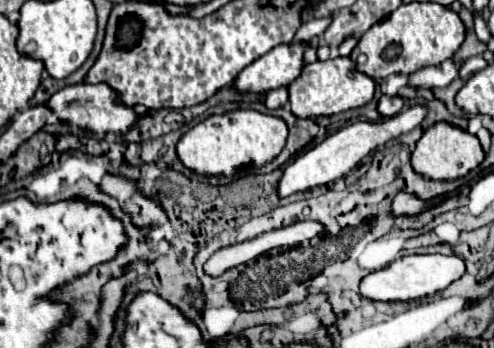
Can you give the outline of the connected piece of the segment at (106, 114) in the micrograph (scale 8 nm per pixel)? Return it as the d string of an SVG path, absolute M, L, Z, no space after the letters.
M79 83L79 85L69 85L61 91L57 91L49 101L47 107L55 113L55 117L61 123L67 123L71 127L83 129L83 131L91 131L99 137L103 135L123 135L127 133L133 125L137 125L137 121L141 119L141 115L133 109L127 107L125 103L119 101L119 95L115 89L111 89L105 83L99 85L89 85L89 83Z

